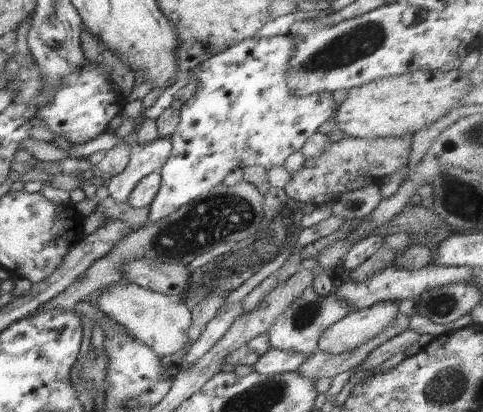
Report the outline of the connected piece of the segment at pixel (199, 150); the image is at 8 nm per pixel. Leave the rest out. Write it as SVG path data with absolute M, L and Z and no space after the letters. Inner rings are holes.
M289 34L272 37L253 37L246 38L234 44L231 48L227 48L227 50L215 54L215 56L208 58L206 61L203 61L193 68L195 76L197 77L197 82L199 82L199 90L178 110L180 113L180 121L169 138L172 142L172 151L167 162L164 162L164 165L159 170L161 175L160 187L149 206L149 221L147 221L147 223L159 222L159 220L163 220L162 218L169 216L179 207L190 203L192 200L199 199L200 196L205 196L211 189L222 184L223 180L225 180L225 176L229 176L235 168L241 168L243 170L248 166L255 166L258 164L265 168L265 170L271 170L273 166L283 166L288 156L295 154L295 152L299 152L301 147L305 144L305 141L319 132L318 128L323 123L333 118L336 113L337 104L333 100L332 92L315 92L315 94L309 94L309 96L305 97L291 96L291 92L289 92L289 88L287 88L287 76L285 76L285 72L289 70L292 54L294 54L294 38Z

